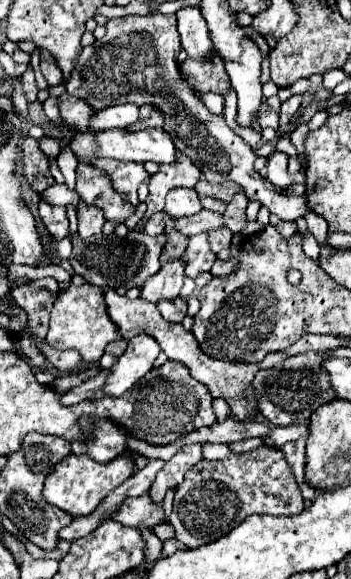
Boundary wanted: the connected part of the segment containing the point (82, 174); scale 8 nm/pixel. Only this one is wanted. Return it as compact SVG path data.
M79 164L75 172L77 172L75 182L77 194L81 196L83 202L103 210L103 214L107 214L107 220L121 224L131 214L135 214L135 206L123 202L123 198L111 188L107 174L89 164Z

